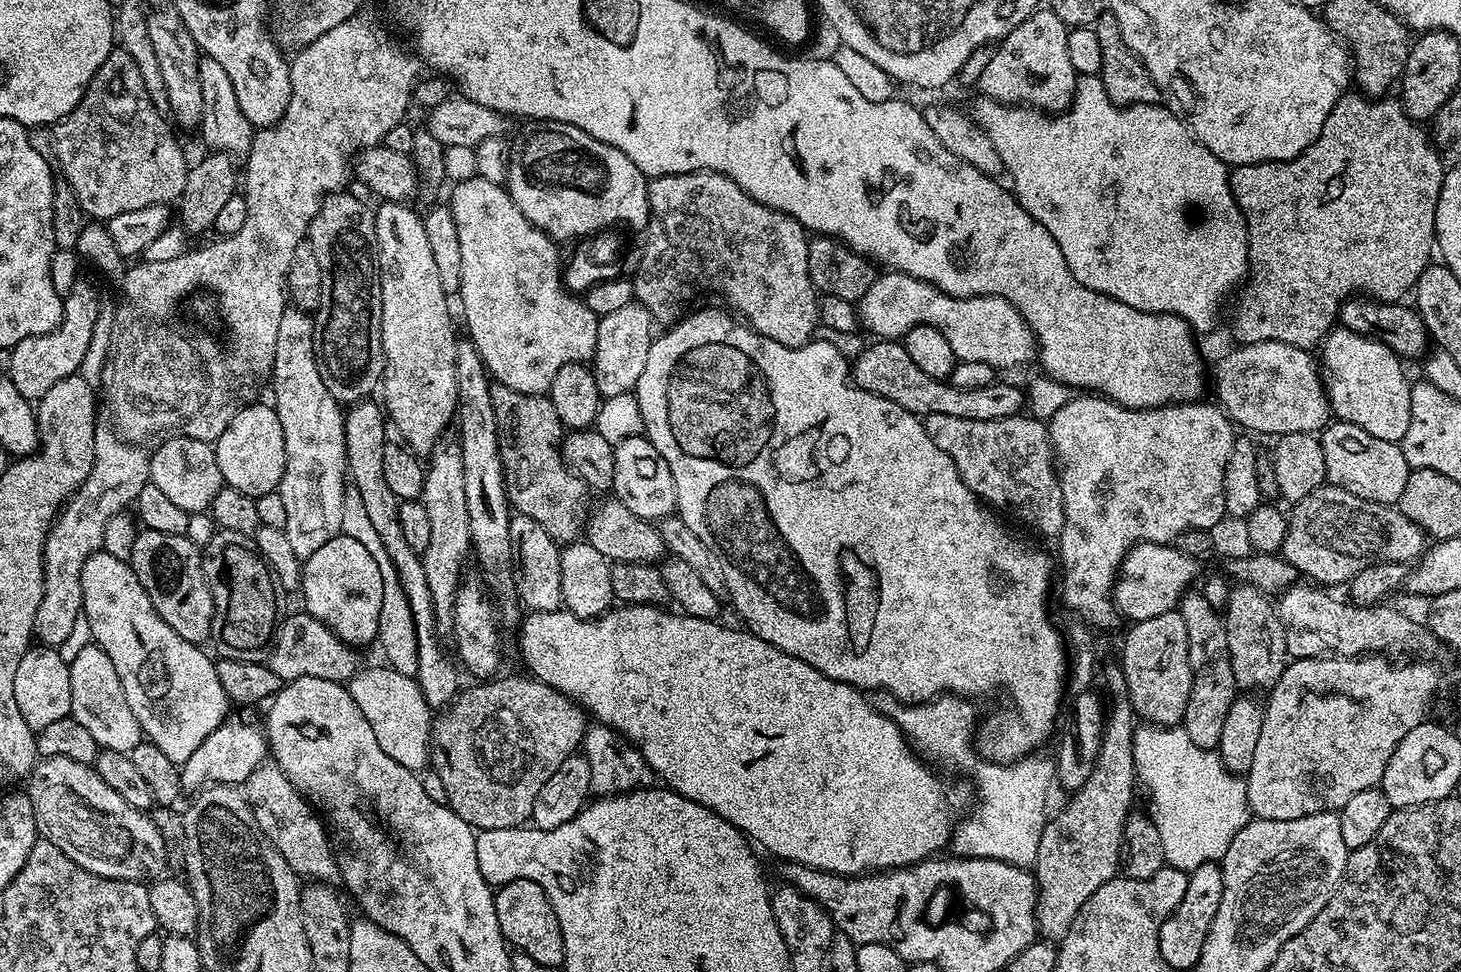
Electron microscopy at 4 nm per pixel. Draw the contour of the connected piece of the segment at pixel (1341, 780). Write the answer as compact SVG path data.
M1365 654L1355 658L1313 658L1310 660L1293 659L1288 665L1288 669L1278 678L1278 682L1267 693L1268 704L1263 705L1264 721L1262 722L1262 735L1258 738L1258 746L1254 749L1254 762L1246 774L1248 785L1248 810L1253 817L1262 820L1289 820L1290 818L1302 818L1310 814L1319 812L1339 813L1341 808L1354 798L1358 790L1375 788L1379 785L1382 774L1386 770L1386 762L1390 762L1390 754L1398 750L1398 742L1414 730L1414 726L1425 723L1424 711L1428 708L1428 703L1436 696L1436 691L1440 688L1440 672L1432 665L1432 662L1425 662L1416 658L1412 664L1395 664L1395 659L1384 654Z

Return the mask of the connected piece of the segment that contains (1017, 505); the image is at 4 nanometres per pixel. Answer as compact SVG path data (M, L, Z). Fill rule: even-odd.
M930 414L923 417L923 421L934 446L950 454L958 474L974 495L1001 513L1017 516L1022 523L1029 524L1044 536L1059 537L1064 525L1062 490L1045 421L1031 414L997 420Z

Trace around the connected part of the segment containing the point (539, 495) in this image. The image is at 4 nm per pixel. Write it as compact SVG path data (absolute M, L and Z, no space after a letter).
M497 383L490 390L490 402L494 402L494 418L500 423L498 442L509 505L519 515L534 518L561 546L581 539L590 508L590 489L564 462L562 437L566 429L560 423L558 410L554 410L554 402L546 394L527 396Z

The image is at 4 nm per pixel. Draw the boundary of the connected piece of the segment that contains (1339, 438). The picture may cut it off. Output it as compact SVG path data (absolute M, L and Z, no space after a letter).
M1343 422L1329 423L1319 437L1326 458L1327 483L1370 502L1395 505L1400 501L1410 469L1399 443L1374 438L1374 434L1366 434L1366 430Z

